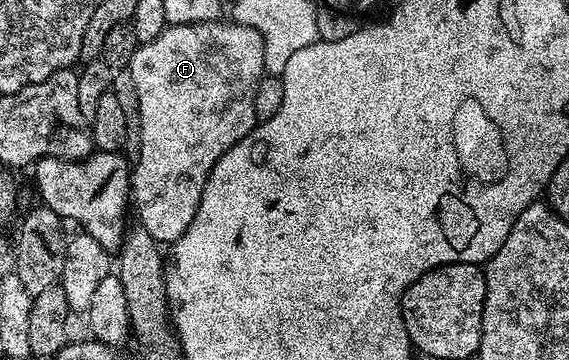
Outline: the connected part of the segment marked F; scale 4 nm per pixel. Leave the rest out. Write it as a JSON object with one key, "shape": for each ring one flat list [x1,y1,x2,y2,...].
{"shape":[[233,20,223,21,168,25,155,40,140,43,128,66,137,88,141,134,141,152,131,173,133,208,139,225,160,244,173,244,184,234,196,215,213,164,258,121,254,97,265,74,263,34]]}

